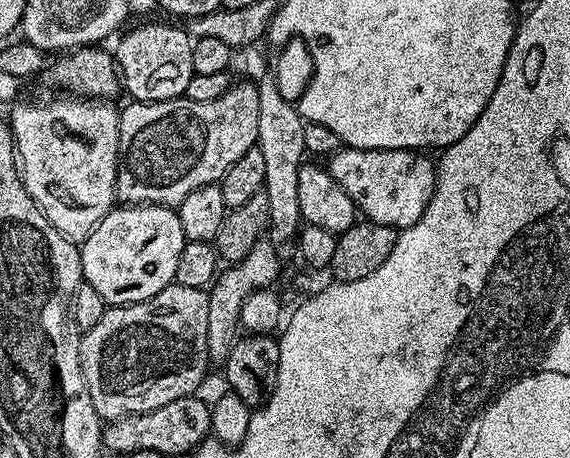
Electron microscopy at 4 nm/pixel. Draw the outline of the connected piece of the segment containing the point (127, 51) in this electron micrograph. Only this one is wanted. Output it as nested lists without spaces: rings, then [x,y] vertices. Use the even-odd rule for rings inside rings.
[[[142,23],[134,27],[118,43],[118,48],[113,48],[112,54],[118,64],[121,82],[124,91],[130,94],[134,101],[157,101],[159,99],[182,99],[185,91],[192,87],[192,80],[196,75],[193,65],[194,43],[178,27],[170,23]]]

